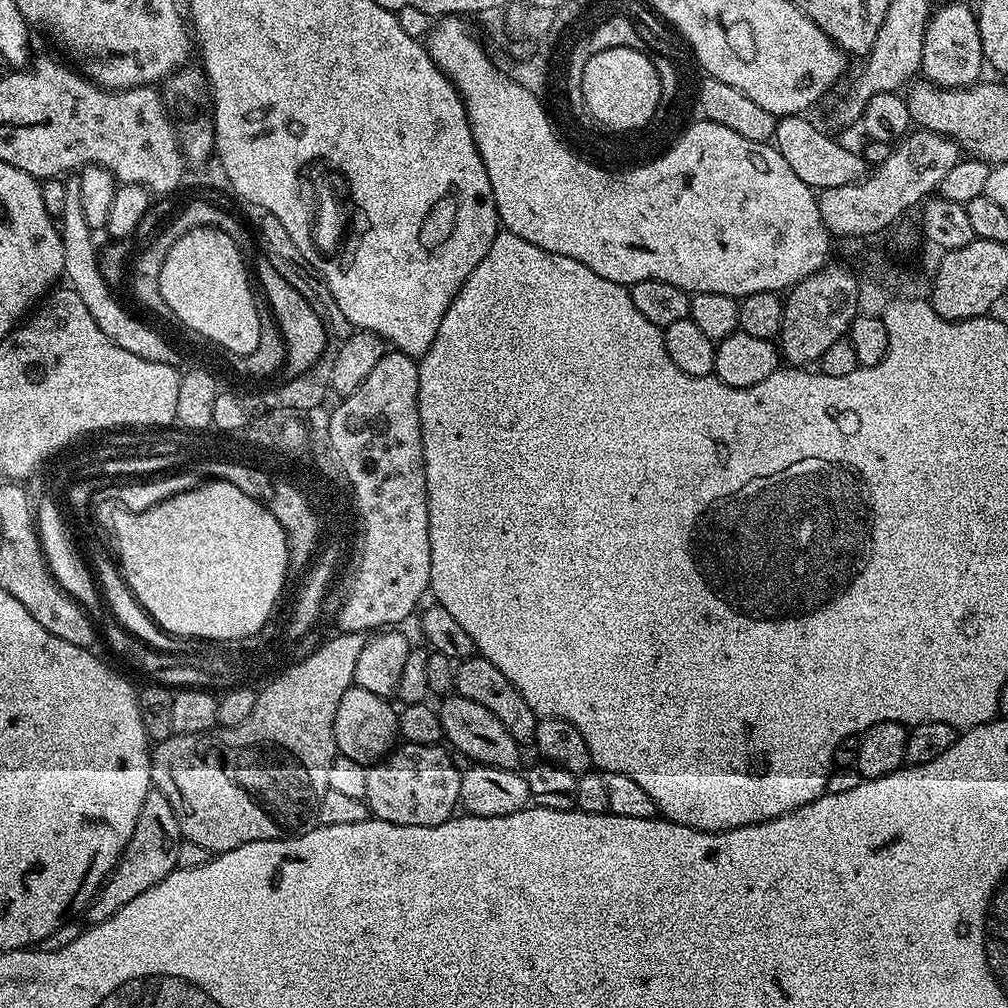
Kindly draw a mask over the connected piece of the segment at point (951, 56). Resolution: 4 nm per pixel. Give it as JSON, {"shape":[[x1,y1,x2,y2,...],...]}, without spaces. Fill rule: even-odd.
{"shape":[[944,4,935,9,928,19,924,45,922,46,922,62,920,72,927,83,935,84,937,88,969,88,981,79,980,71,985,71,986,61,982,50,980,27,976,21,977,13,968,4]]}

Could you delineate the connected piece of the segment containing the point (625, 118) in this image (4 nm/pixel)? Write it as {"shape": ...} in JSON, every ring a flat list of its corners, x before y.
{"shape":[[603,48,600,52,591,53,582,70,582,98,587,115,597,124,605,124,616,132,632,132,635,128,651,125,658,110,660,94,660,79,658,70,652,65,652,56,647,51,628,48]]}

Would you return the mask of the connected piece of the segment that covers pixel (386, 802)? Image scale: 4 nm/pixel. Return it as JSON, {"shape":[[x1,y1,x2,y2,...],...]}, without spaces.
{"shape":[[401,743,395,750,388,752,379,762,368,768,366,778,365,802,368,811,375,819,385,820,398,826,438,826,442,822,453,819,460,804,460,774,454,761,448,757,449,749,440,744]]}

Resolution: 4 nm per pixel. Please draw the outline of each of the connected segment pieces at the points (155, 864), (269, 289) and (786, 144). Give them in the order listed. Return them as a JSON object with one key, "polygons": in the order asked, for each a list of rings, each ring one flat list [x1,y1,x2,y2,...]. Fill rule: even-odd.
{"polygons":[[[150,790,142,802,142,810,138,814,138,822,134,826,134,834,130,834,130,842,120,855,120,860,108,875,108,879,100,886,92,903,86,909,86,916,92,924,100,924,106,918,110,918,126,902,134,902,138,894,146,894,150,886,162,882,172,872,175,872,178,864,178,852,182,837,178,818,166,798,166,794]],[[263,258,257,260,254,278,262,284,268,304,272,309,273,318,276,319,276,329,282,334,283,371,288,372,289,377,302,375,303,372,311,370,317,361,326,354,324,347,330,344,329,334,324,328,322,318,318,318,318,314,314,314,314,306,310,306,310,302,306,298,302,298,302,294,298,294,298,290,294,290,294,286,290,286,290,282,286,282,286,278,282,278,282,274,278,274,278,270,274,270,274,266,270,266,268,260]],[[807,115,782,116,776,122,774,146,786,158,790,170,802,178,813,190,823,190,834,186,856,184,866,175,866,161,859,151,851,152,836,140,831,140,824,132,819,132,808,121]]]}

